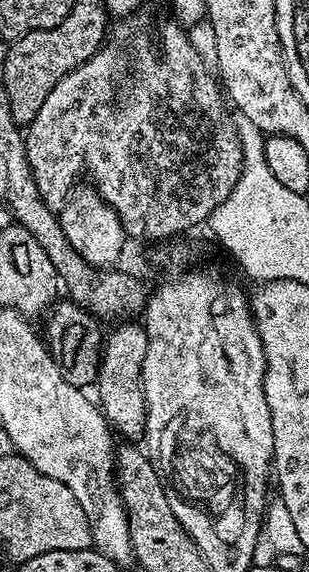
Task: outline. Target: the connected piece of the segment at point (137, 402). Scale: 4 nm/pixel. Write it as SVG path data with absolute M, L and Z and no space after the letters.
M122 321L114 332L107 334L102 349L102 368L98 370L97 402L107 423L123 440L138 441L146 434L146 401L142 388L142 362L146 352L146 329L134 321Z

